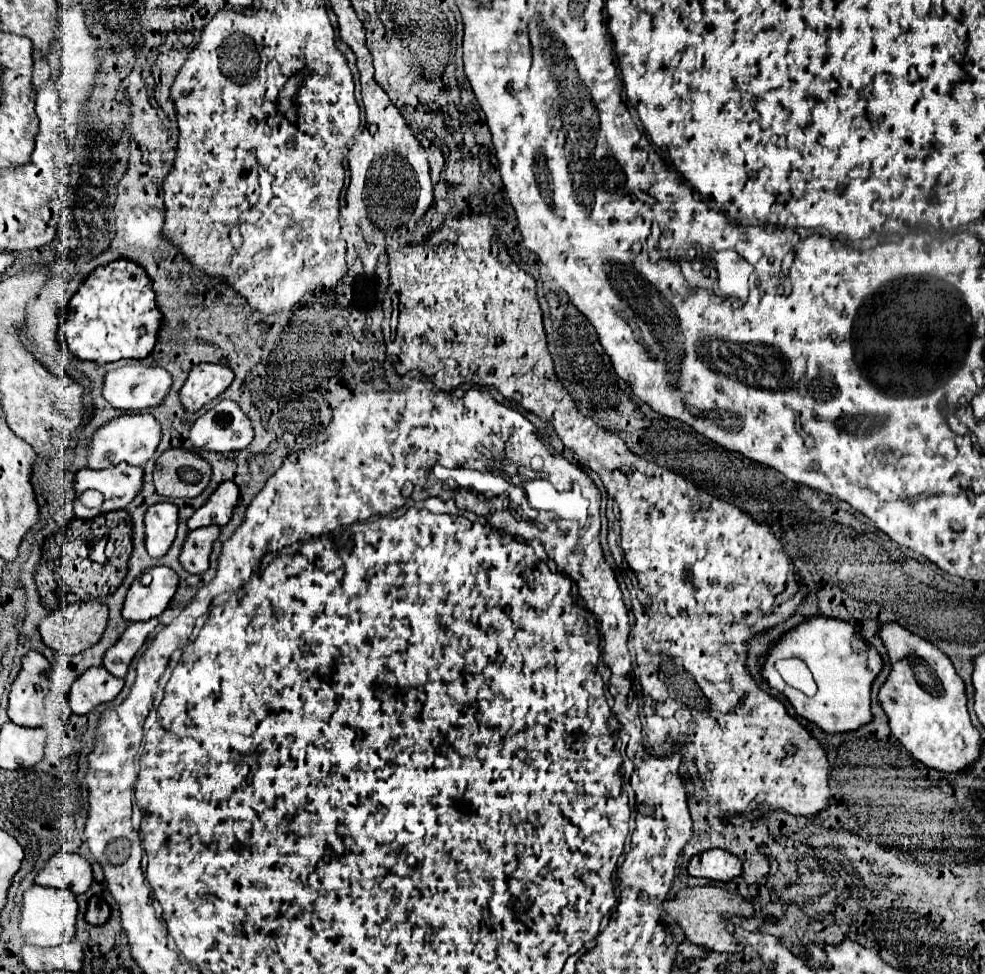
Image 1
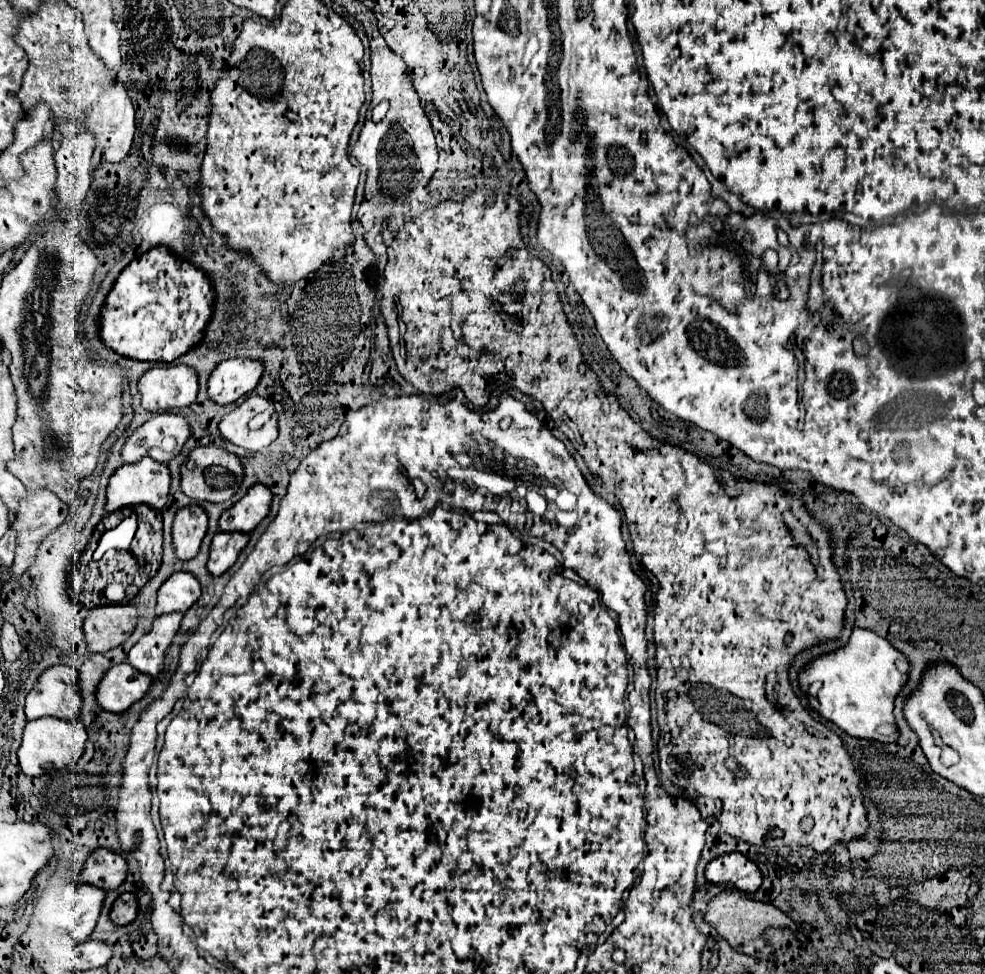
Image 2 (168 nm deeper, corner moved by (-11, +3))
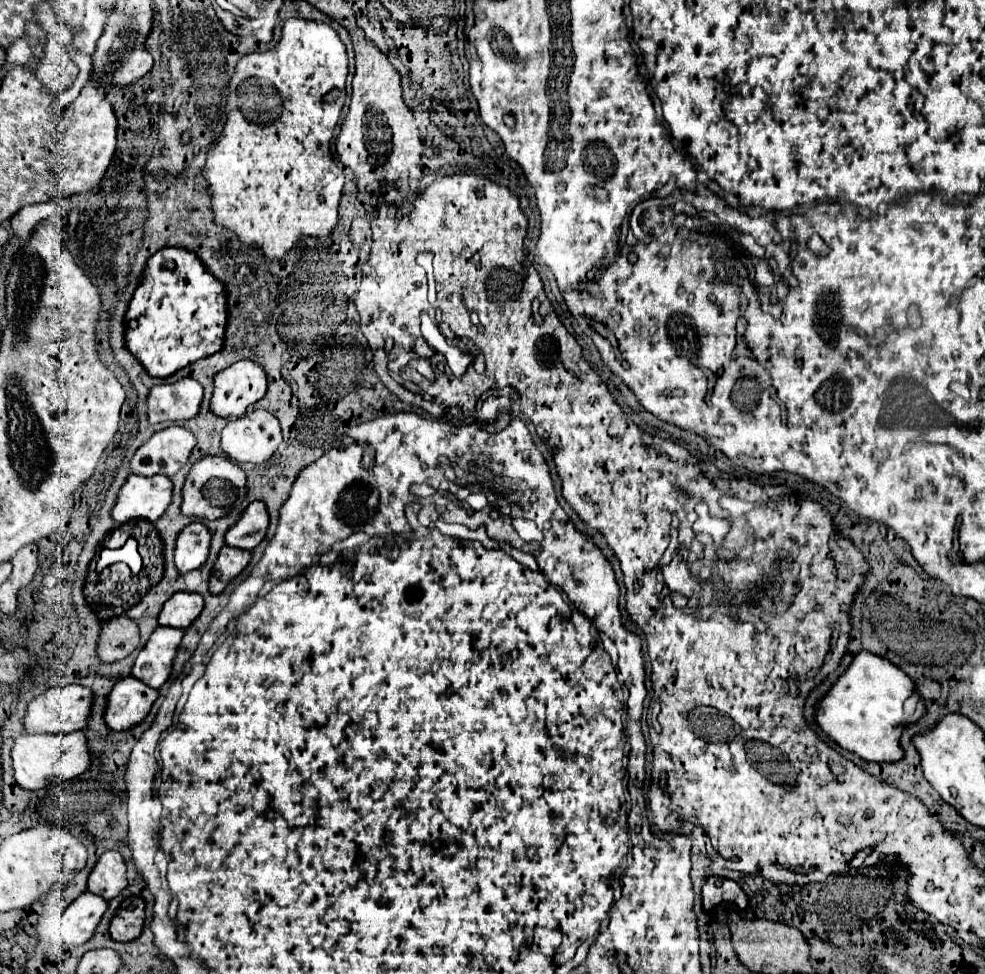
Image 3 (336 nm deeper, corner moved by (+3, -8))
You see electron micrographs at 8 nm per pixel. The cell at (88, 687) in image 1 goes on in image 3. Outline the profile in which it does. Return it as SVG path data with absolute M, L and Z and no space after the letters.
M133 676L119 680L109 696L109 704L105 710L105 722L111 730L123 732L137 724L141 724L153 702L159 698L159 690L149 688L141 680Z

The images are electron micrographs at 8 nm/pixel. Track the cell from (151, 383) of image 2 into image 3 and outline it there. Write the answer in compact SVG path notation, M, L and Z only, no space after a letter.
M183 378L175 384L153 386L147 398L149 422L179 422L197 416L203 400L203 386L193 378Z

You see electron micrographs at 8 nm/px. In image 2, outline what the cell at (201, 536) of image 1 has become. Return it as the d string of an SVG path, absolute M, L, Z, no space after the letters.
M215 533L211 541L211 551L209 551L209 561L207 569L211 575L223 575L235 561L239 551L247 545L249 535L245 533Z

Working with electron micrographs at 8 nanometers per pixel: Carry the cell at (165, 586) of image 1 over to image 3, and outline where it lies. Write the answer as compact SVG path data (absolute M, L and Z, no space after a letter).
M177 592L165 602L165 606L159 614L159 624L171 626L171 628L187 628L201 614L203 606L205 606L205 602L199 594Z

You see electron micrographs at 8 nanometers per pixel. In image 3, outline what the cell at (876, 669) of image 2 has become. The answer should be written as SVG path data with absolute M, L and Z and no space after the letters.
M863 650L821 700L817 724L843 750L855 752L867 762L897 762L903 758L903 730L925 716L925 702L917 704L915 710L905 710L905 702L913 696L913 692L913 680L909 680L901 668Z

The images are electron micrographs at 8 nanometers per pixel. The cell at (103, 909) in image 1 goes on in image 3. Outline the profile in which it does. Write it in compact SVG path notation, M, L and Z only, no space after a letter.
M141 896L127 898L117 916L111 920L111 938L117 942L131 942L141 936L145 924L145 900Z

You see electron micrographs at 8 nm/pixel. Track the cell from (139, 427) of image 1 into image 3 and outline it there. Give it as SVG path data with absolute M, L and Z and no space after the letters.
M169 426L155 432L149 442L145 442L133 456L131 468L135 474L153 476L177 474L189 460L197 438L183 426Z

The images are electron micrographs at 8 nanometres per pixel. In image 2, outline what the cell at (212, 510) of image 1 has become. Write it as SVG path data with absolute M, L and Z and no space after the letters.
M257 483L219 517L219 529L251 533L259 525L259 521L269 513L269 505L271 491L265 485Z

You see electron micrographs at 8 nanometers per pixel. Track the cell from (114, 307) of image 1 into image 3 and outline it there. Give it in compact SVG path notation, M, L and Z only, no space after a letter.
M163 248L161 252L155 252L147 260L141 284L133 294L125 320L127 320L125 340L133 356L141 360L141 364L151 376L155 378L173 376L177 370L221 350L227 324L225 286L221 284L221 280L215 280L215 276L209 274L209 270L201 264L201 260L193 256L193 252L185 248Z

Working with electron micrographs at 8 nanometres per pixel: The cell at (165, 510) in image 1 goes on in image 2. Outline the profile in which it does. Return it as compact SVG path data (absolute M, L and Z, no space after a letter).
M199 505L177 509L173 519L173 543L179 559L193 559L207 531L207 513Z

